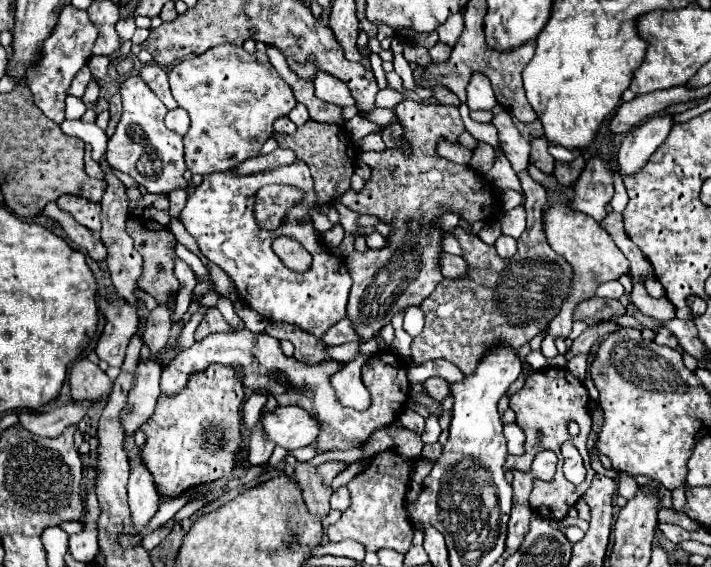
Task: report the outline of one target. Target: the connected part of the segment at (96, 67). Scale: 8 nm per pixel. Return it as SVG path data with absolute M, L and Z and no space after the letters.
M91 56L89 60L89 68L95 80L101 80L103 76L107 76L107 68L109 68L109 58L107 56Z

